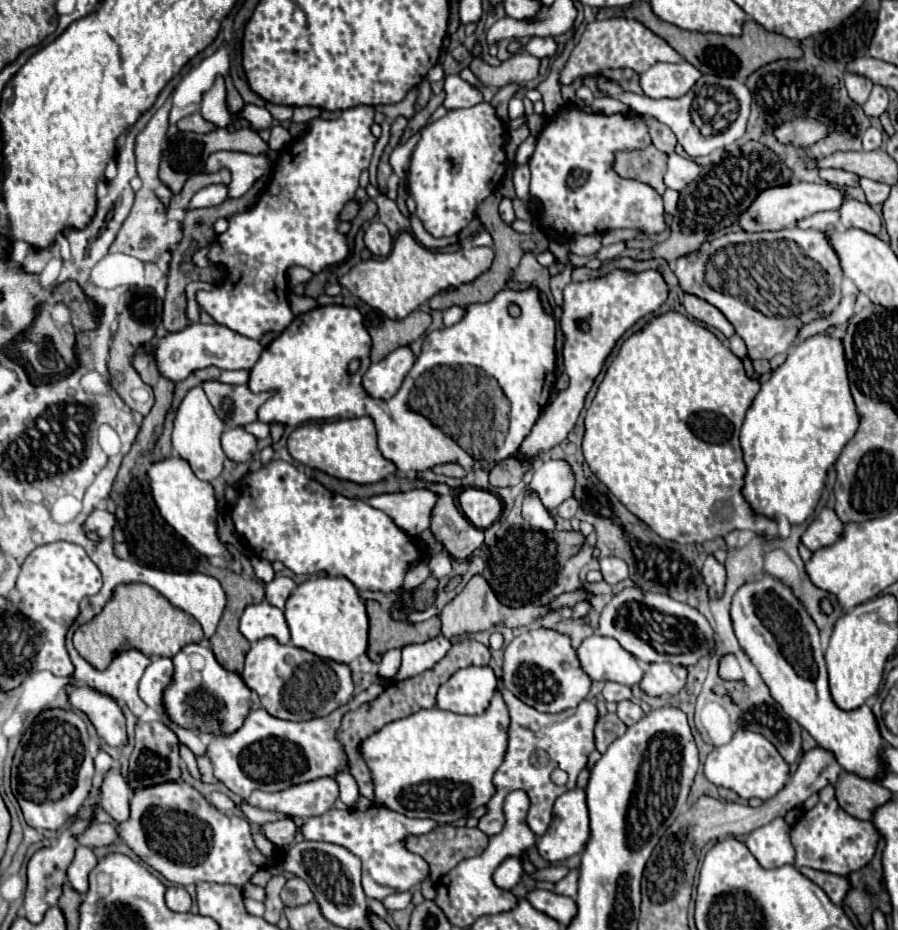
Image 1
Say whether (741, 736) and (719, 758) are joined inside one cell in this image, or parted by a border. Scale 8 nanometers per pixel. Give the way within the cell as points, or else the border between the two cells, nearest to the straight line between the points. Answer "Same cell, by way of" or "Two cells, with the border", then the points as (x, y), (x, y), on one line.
Same cell, by way of (732, 750)

